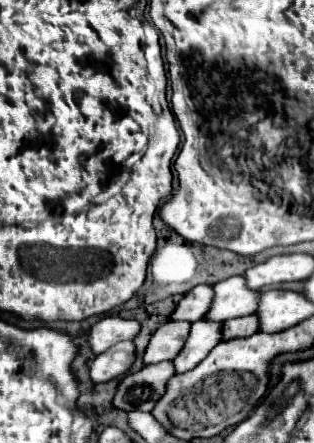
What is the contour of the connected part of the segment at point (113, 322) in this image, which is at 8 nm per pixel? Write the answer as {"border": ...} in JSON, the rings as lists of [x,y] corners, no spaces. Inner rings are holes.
{"border":[[[105,316],[89,330],[89,348],[93,354],[101,354],[115,342],[133,340],[139,332],[139,322],[123,320],[119,316]]]}

